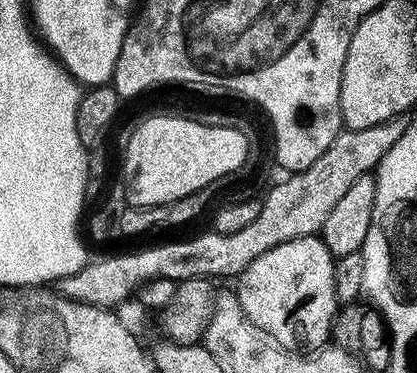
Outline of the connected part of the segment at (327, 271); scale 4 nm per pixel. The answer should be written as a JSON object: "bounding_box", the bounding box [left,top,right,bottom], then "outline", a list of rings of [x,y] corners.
{"bounding_box":[234,235,338,354],"outline":[[[319,235],[303,236],[302,238],[294,238],[290,242],[282,242],[278,246],[274,246],[270,250],[266,250],[266,254],[258,254],[258,258],[254,258],[254,262],[250,262],[244,271],[238,277],[240,285],[234,288],[237,298],[240,300],[240,305],[244,311],[244,315],[248,317],[250,322],[254,322],[254,326],[258,326],[262,330],[266,330],[266,334],[270,334],[279,344],[291,348],[297,352],[305,354],[315,353],[317,350],[325,347],[329,343],[332,334],[332,323],[338,311],[338,301],[336,298],[336,291],[334,290],[334,266],[336,260],[332,252],[324,244],[323,239]]]}

